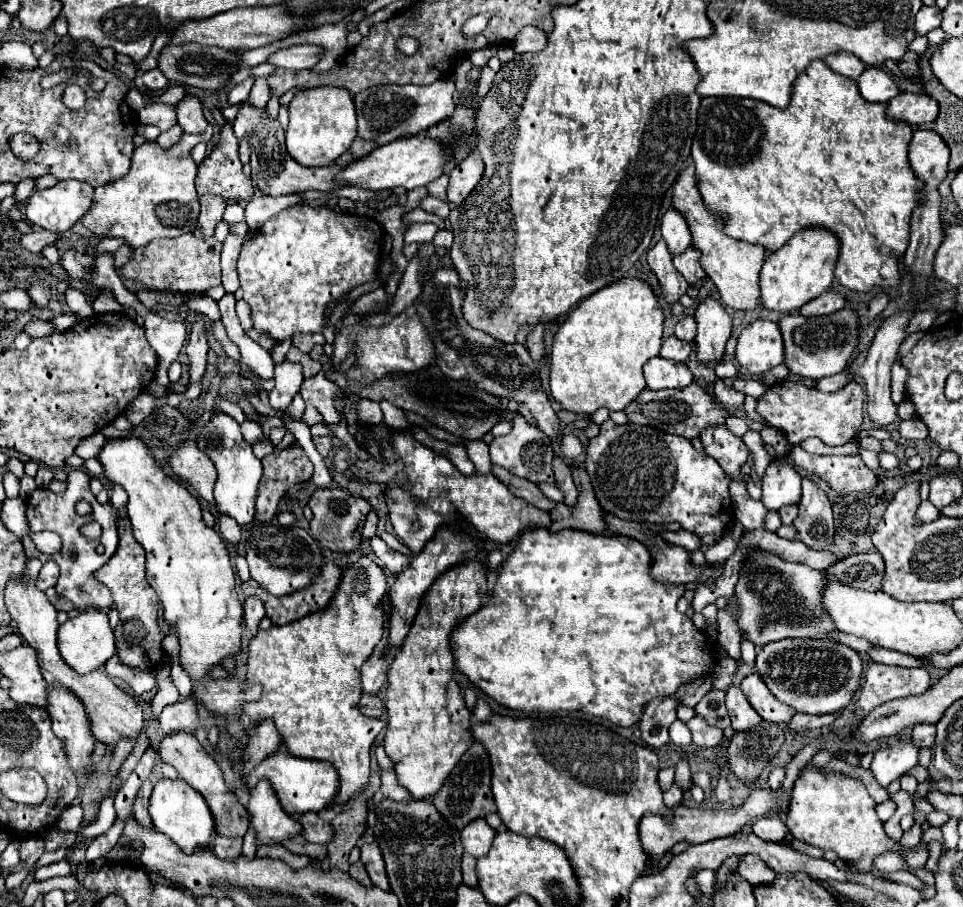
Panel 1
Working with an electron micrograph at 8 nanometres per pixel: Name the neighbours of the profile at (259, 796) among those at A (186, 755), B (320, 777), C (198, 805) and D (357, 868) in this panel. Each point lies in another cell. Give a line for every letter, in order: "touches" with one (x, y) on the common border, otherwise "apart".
A: touches (246, 816)
B: touches (276, 794)
C: apart
D: apart

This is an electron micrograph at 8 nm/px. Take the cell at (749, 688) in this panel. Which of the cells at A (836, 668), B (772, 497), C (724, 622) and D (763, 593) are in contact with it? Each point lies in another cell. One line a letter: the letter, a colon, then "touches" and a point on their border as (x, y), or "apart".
A: touches (773, 694)
B: apart
C: apart
D: apart

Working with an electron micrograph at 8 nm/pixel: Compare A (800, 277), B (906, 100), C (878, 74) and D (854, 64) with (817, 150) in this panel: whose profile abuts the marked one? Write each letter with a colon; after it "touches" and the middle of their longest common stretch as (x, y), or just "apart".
A: touches (808, 229)
B: touches (896, 120)
C: touches (865, 98)
D: touches (837, 71)

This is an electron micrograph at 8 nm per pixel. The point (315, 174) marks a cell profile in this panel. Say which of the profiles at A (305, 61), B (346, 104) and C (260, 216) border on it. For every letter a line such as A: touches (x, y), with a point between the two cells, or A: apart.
A: apart
B: touches (297, 161)
C: touches (280, 195)

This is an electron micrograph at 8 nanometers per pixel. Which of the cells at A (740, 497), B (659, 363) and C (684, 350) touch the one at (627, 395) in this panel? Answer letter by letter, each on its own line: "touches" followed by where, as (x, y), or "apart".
A: apart
B: touches (644, 365)
C: touches (661, 346)

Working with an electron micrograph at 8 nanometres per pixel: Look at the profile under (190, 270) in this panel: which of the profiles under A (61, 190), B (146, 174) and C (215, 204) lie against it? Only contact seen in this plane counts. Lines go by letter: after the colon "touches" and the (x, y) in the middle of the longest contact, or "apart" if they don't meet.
A: apart
B: touches (162, 238)
C: touches (201, 238)

